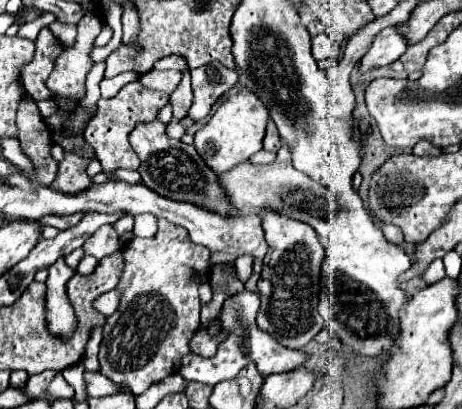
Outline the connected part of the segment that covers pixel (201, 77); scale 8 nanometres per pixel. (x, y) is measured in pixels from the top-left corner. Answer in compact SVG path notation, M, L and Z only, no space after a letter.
M220 63L210 65L210 77L206 67L192 69L190 73L192 73L194 99L192 99L192 107L188 109L188 117L194 121L200 121L210 113L218 97L224 95L230 87L234 87L234 83L238 81L238 73Z

